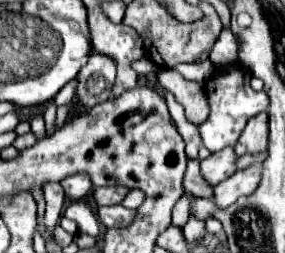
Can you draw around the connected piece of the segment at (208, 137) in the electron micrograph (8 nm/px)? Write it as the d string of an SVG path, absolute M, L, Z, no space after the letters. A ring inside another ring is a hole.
M229 66L225 70L219 70L209 82L207 82L207 100L211 106L209 118L199 126L203 144L209 152L219 152L227 146L235 146L247 120L251 116L257 116L267 110L269 106L269 96L265 92L255 92L249 86L249 74L245 70L239 70L237 66Z

